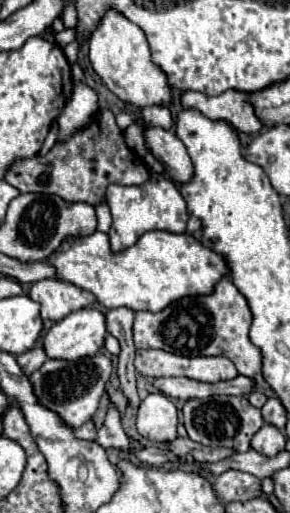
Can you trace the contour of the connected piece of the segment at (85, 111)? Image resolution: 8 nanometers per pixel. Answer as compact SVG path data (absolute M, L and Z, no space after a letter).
M82 81L74 83L72 97L58 117L58 125L60 125L58 141L64 141L64 137L70 137L76 129L80 129L80 125L88 125L88 121L94 119L94 113L98 111L96 101L98 99L94 89L90 89Z

